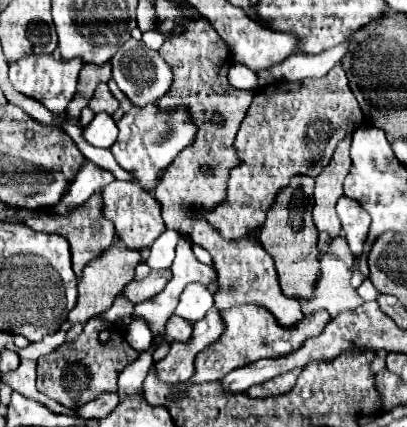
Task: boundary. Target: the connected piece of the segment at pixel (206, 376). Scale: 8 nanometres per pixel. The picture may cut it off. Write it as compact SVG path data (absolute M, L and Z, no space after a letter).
M237 305L233 309L221 311L221 319L225 321L225 333L213 345L205 347L201 353L197 353L193 377L181 385L175 385L173 393L185 393L185 389L189 389L189 385L193 385L193 381L205 383L205 381L223 379L229 371L245 367L263 357L269 357L269 359L285 357L297 349L301 349L301 345L309 337L321 333L321 329L325 329L325 325L331 321L329 313L325 313L325 309L321 309L317 313L305 315L297 325L291 325L289 329L285 329L283 325L277 325L277 321L273 321L273 315L267 309L261 309L259 305Z

